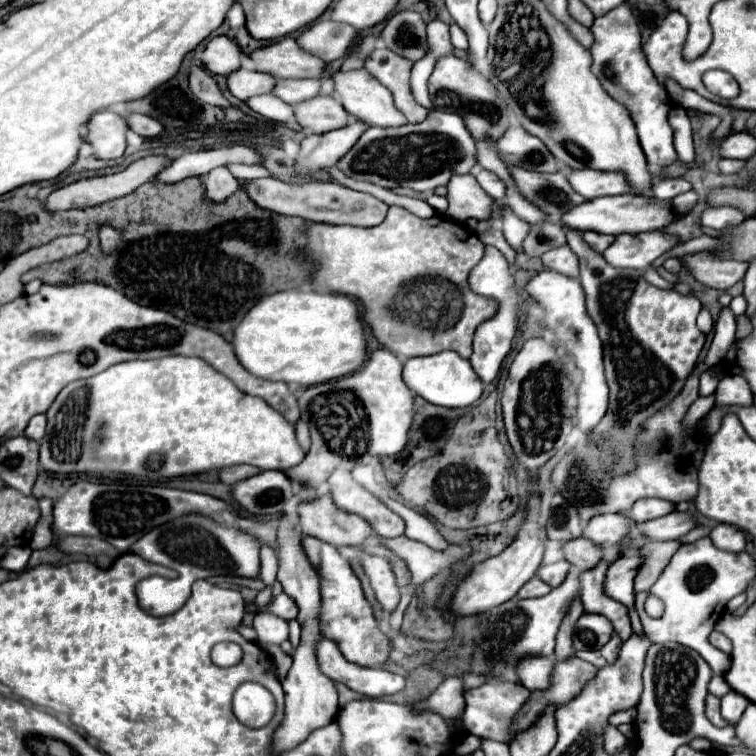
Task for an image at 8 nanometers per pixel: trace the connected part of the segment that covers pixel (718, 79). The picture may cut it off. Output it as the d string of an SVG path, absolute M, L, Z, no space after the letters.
M709 70L703 74L703 84L711 93L723 99L732 99L738 96L740 89L729 72L723 70Z

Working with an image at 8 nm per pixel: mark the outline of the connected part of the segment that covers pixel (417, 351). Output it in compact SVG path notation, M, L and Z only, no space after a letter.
M391 206L387 218L373 228L309 222L309 248L313 248L313 256L317 256L317 264L321 264L321 268L317 268L317 276L313 276L313 284L323 284L333 292L359 298L367 308L363 318L371 326L375 338L385 348L405 354L407 358L429 356L441 350L455 350L459 356L469 358L475 328L493 318L499 306L497 300L475 294L467 284L469 272L483 258L483 242L475 232L469 232L467 226L449 220L447 216L441 218L437 214L429 220L421 220L401 206Z

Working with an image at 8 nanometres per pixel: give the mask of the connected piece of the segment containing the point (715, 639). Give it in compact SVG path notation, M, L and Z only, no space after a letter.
M713 632L713 634L709 636L709 642L711 642L715 648L723 650L725 654L731 654L731 640L729 640L725 634L721 634L721 632Z

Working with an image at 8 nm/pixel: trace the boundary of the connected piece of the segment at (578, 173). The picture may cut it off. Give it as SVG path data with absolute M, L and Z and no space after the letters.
M583 168L583 170L571 170L567 178L573 184L573 190L589 200L599 196L619 196L633 192L623 172L603 172Z

